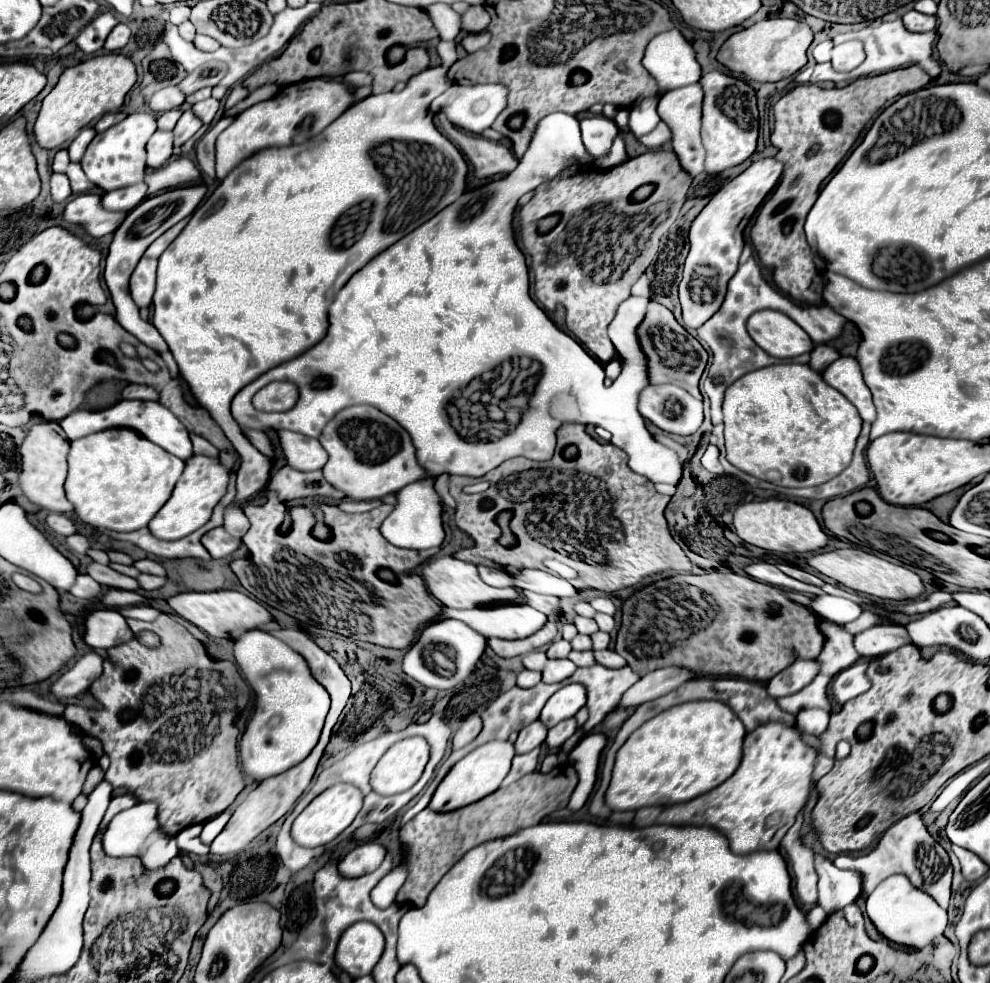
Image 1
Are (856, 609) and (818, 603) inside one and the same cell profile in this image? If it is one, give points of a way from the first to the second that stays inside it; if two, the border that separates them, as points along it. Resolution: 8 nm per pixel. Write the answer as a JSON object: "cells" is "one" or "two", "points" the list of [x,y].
{"cells":"one","points":[[837,609]]}

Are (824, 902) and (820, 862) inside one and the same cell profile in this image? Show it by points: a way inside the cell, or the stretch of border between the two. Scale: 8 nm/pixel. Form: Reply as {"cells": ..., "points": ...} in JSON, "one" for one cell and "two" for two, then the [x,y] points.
{"cells":"one","points":[[825,882]]}

